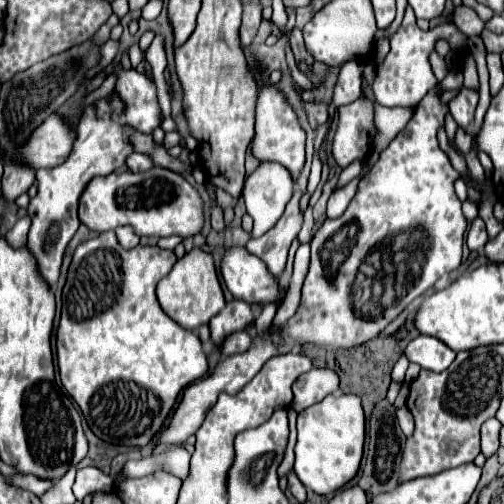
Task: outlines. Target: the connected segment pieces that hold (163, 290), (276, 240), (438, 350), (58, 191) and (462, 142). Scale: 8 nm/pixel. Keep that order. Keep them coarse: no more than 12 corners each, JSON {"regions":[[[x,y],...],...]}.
{"regions":[[[212,255],[174,263],[156,295],[164,313],[196,331],[224,307]],[[294,191],[286,211],[246,249],[282,275],[290,243],[302,227],[302,193]],[[424,335],[404,349],[410,363],[436,373],[456,357],[440,339]],[[88,107],[62,165],[36,171],[28,247],[54,287],[92,177],[132,153]],[[458,127],[456,146],[463,154],[472,149],[470,135]]]}

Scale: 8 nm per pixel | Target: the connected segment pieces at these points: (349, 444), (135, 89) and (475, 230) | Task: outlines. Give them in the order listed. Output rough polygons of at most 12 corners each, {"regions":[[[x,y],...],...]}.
{"regions":[[[330,395],[298,413],[294,473],[318,495],[358,471],[364,411]],[[116,67],[126,123],[152,133],[160,125],[156,85]],[[476,217],[470,223],[466,245],[470,251],[488,241],[484,221]]]}

